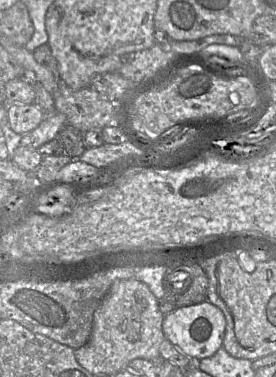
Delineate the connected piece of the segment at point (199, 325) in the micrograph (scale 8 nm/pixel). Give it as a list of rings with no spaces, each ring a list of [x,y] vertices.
[[[208,301],[198,304],[176,307],[165,314],[162,321],[162,332],[166,340],[179,349],[192,361],[211,357],[222,347],[225,333],[225,317],[223,312]]]

